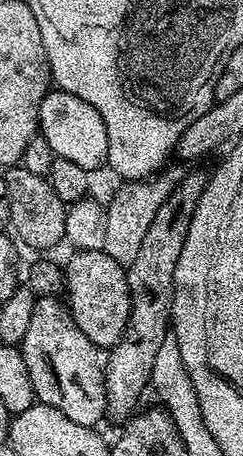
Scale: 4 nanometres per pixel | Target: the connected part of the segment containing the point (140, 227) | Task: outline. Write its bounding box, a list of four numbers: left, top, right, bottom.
[102,162,187,266]

